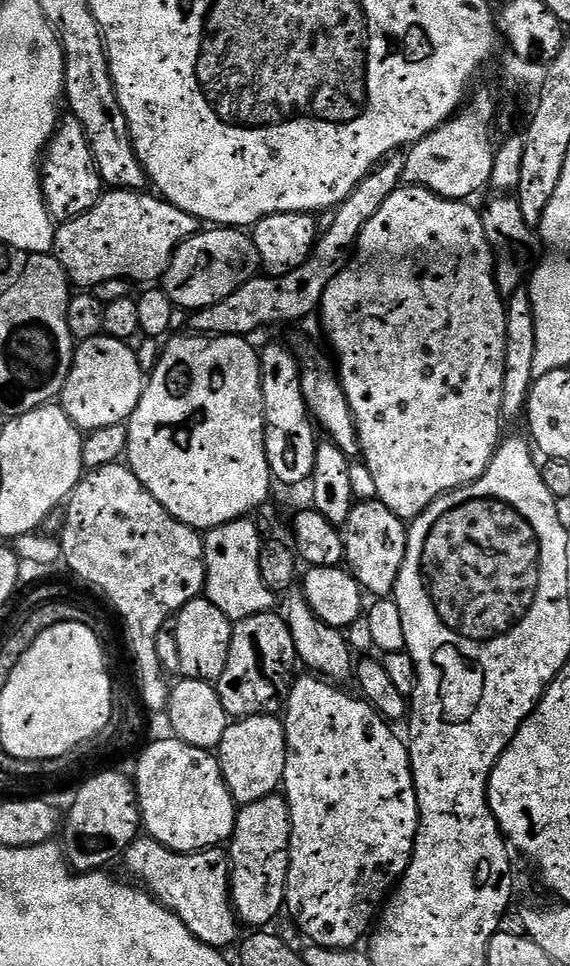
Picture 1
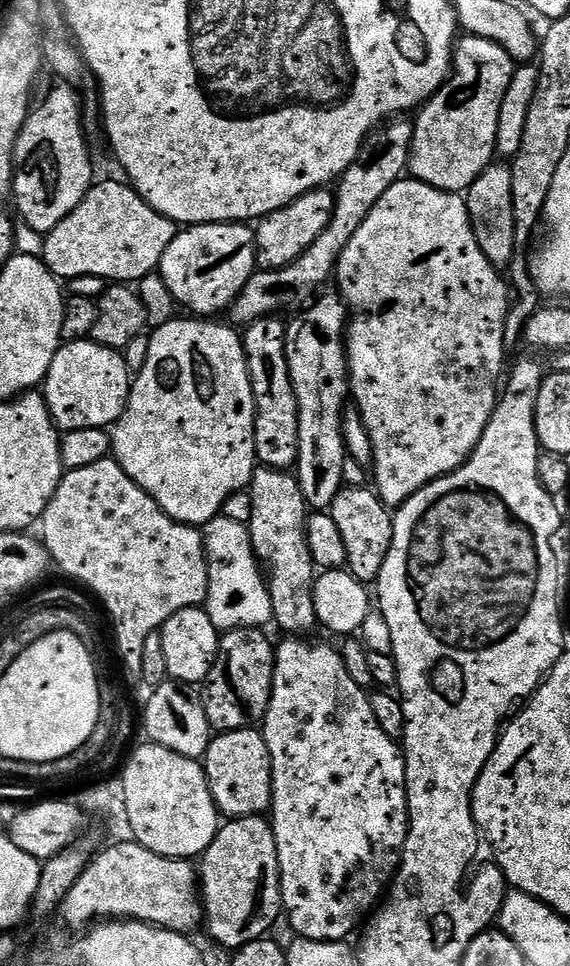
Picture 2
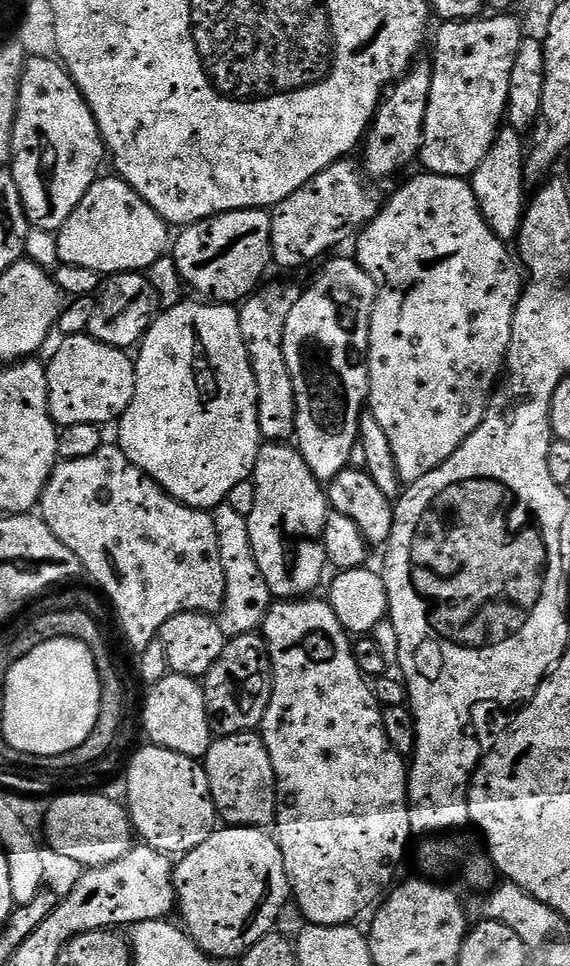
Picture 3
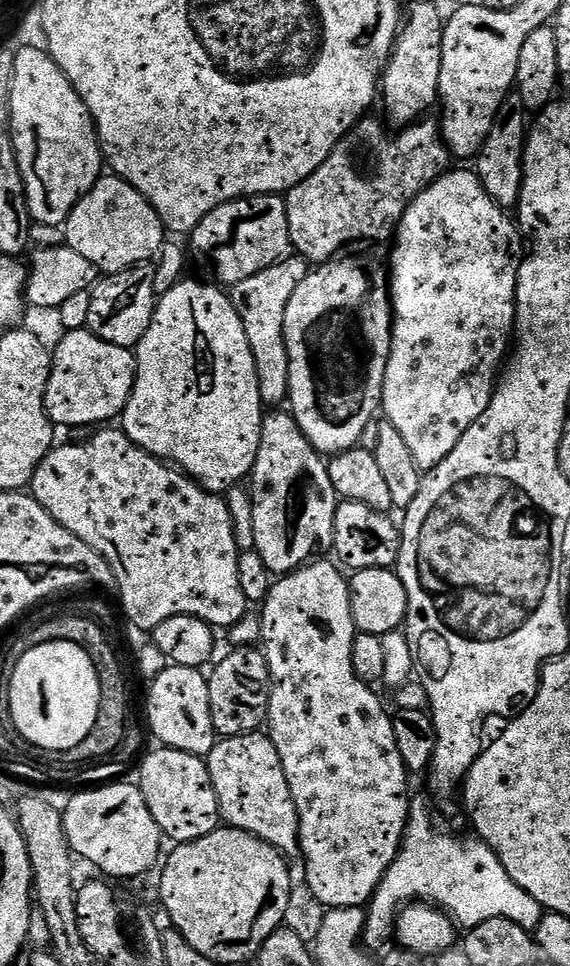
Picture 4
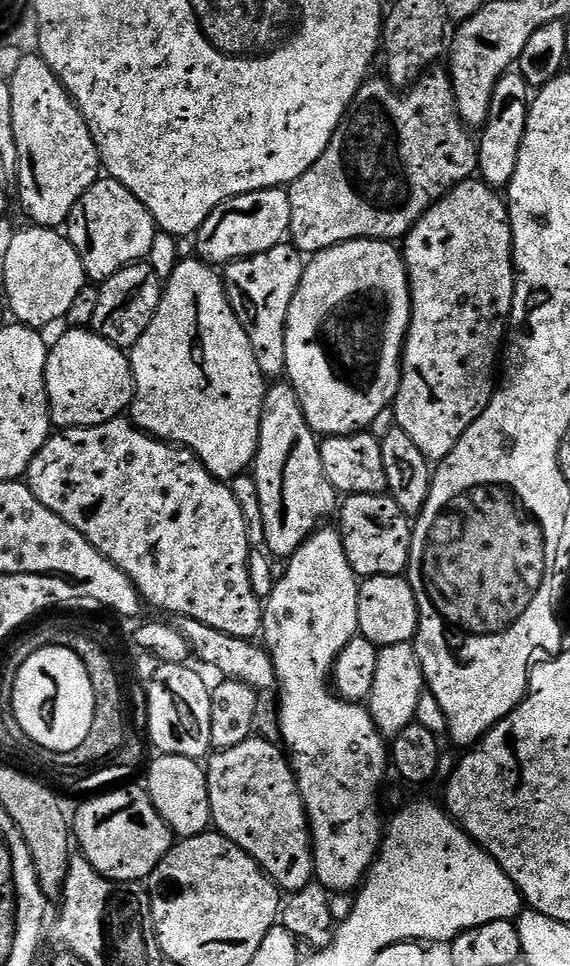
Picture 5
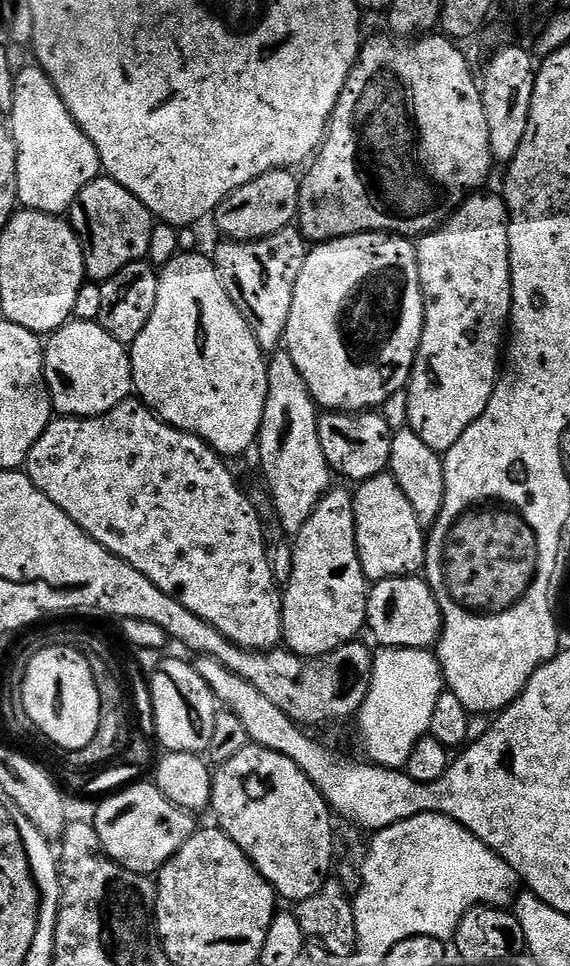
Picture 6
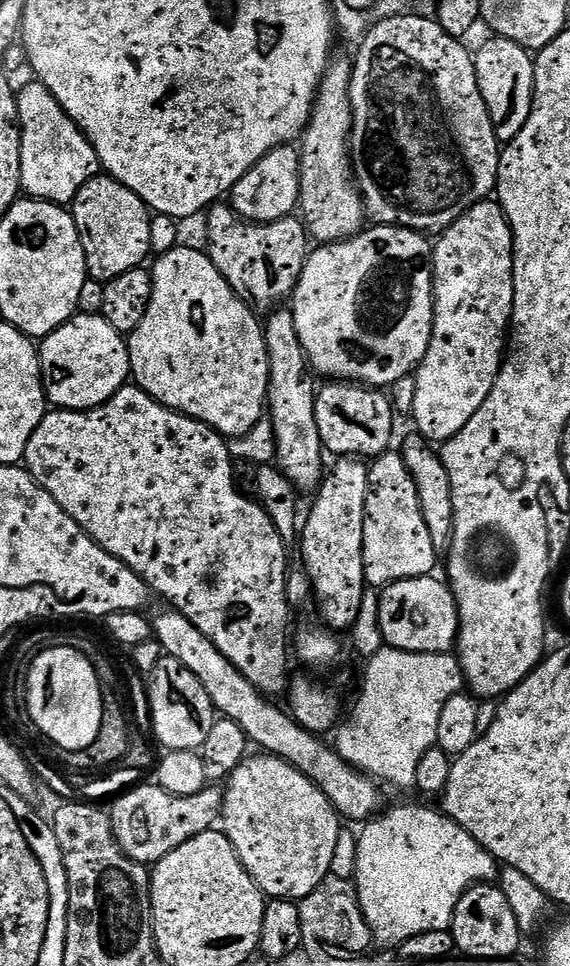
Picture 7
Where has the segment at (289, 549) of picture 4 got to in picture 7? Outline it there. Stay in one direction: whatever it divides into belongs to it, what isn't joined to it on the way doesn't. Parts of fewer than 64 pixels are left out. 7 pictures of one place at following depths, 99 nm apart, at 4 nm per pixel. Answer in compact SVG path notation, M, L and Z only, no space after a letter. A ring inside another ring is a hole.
M281 306L267 313L264 341L270 366L268 375L268 403L270 419L275 430L276 462L299 491L315 491L323 483L322 456L324 449L315 418L318 391L315 375L302 350L291 307Z

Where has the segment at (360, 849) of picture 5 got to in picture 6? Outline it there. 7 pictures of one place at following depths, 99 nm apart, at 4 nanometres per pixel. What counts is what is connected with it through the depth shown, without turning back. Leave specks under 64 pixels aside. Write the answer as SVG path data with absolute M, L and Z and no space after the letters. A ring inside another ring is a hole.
M332 486L320 500L317 508L307 518L305 525L294 536L291 545L293 552L293 573L290 574L288 584L283 585L282 599L282 637L283 643L289 652L295 656L311 658L324 656L338 646L351 644L356 636L366 628L368 619L368 594L370 581L365 578L362 562L358 558L358 546L354 534L354 506L352 505L353 493L344 488Z

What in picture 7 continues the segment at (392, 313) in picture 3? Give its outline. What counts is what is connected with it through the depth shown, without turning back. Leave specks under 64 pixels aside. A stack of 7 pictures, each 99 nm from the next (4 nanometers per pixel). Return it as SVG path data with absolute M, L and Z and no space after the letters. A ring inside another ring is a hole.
M491 199L481 200L473 208L465 210L449 228L439 233L432 249L432 297L434 298L434 322L432 323L432 337L430 346L426 350L426 358L422 358L419 368L414 373L416 389L412 392L412 416L416 419L415 431L426 437L433 445L443 445L445 440L454 438L478 414L482 402L490 398L490 390L494 390L494 382L500 373L500 366L506 355L506 341L510 336L510 325L512 323L512 307L514 306L514 258L512 257L512 228L508 224L506 214L500 209L499 203Z

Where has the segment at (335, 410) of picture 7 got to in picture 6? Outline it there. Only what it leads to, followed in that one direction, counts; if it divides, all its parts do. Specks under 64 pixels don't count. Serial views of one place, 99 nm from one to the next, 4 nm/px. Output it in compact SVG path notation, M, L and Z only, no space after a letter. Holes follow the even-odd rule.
M378 412L325 413L318 420L319 438L324 458L331 471L361 484L387 471L390 458L392 426Z

